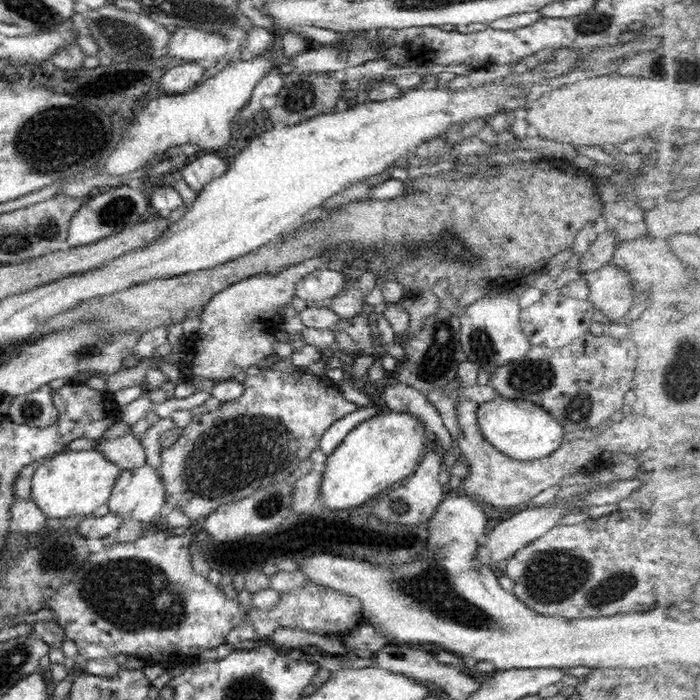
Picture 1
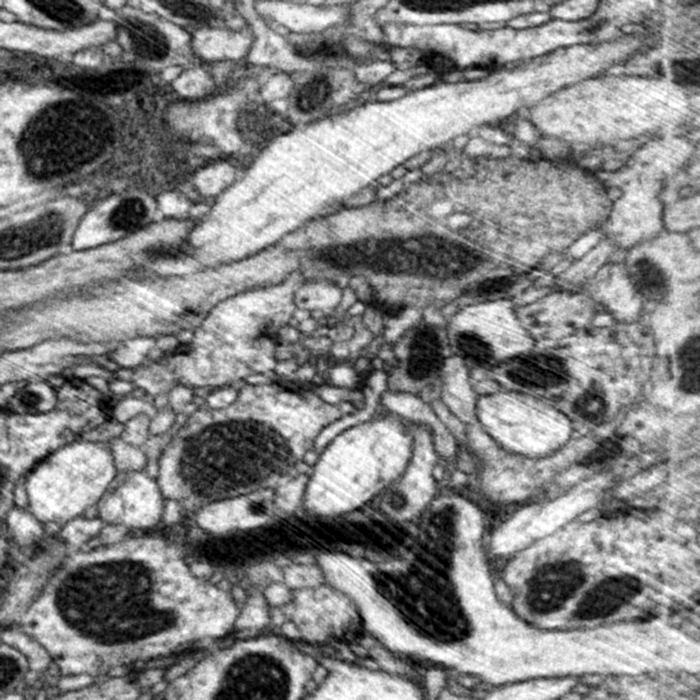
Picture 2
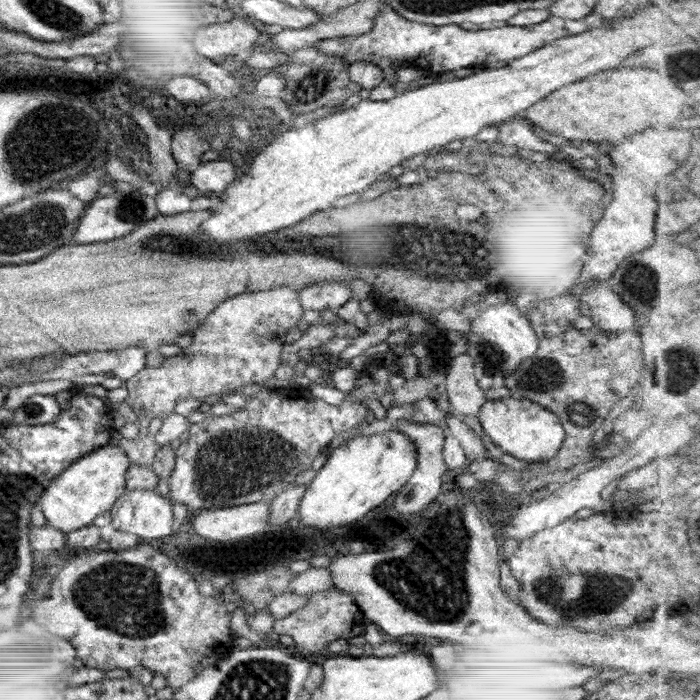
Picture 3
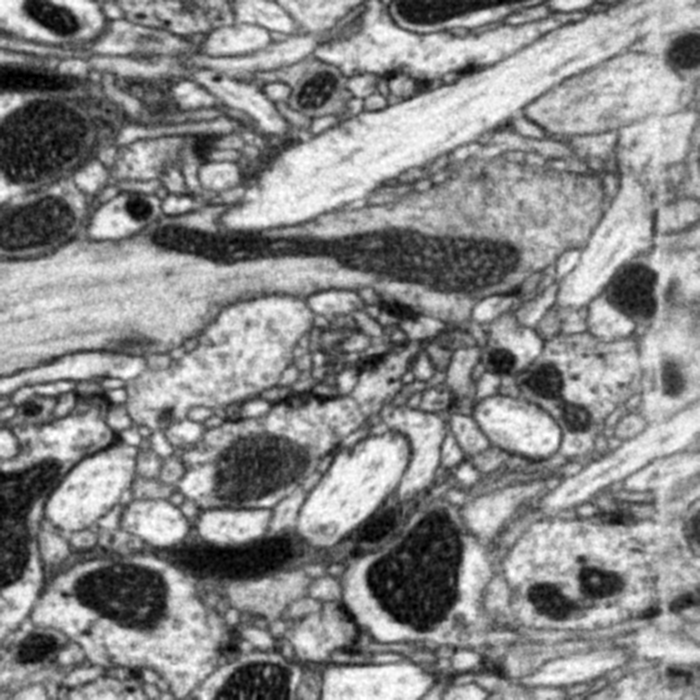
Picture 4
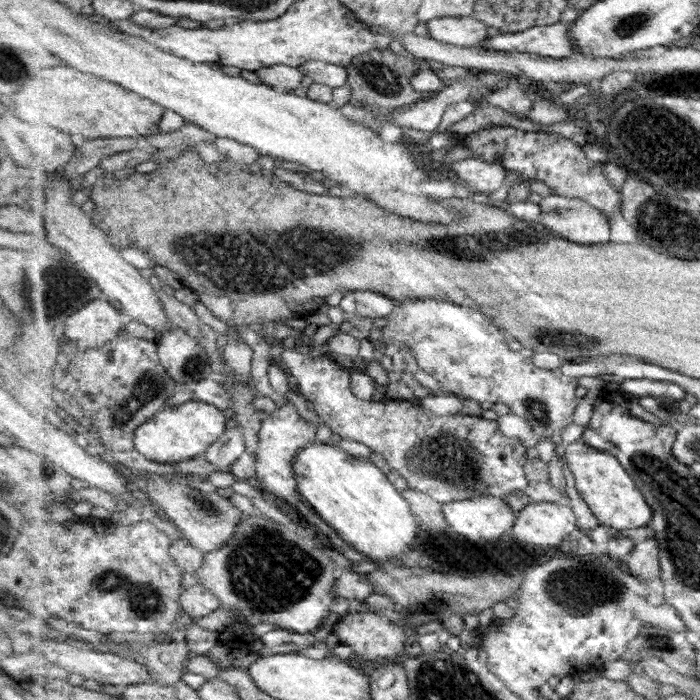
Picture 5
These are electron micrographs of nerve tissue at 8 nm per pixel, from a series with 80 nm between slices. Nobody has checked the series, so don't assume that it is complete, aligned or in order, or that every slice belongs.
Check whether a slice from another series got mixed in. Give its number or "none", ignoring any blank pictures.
none

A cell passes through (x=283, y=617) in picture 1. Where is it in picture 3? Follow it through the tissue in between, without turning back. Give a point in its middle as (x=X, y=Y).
(x=329, y=615)

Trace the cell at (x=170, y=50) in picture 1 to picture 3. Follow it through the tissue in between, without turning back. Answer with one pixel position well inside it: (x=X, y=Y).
(x=233, y=38)

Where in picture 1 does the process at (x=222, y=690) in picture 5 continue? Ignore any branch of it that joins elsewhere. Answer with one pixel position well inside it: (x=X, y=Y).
(x=401, y=659)

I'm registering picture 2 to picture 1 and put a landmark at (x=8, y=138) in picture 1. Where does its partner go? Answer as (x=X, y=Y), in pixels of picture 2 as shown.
(x=19, y=136)

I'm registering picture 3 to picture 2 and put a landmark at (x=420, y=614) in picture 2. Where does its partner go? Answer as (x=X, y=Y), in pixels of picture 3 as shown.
(x=425, y=596)

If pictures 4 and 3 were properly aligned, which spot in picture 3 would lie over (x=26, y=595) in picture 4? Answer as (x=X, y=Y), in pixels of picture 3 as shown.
(x=20, y=597)

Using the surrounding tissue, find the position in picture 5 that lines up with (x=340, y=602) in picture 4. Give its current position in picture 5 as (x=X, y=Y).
(x=354, y=596)

